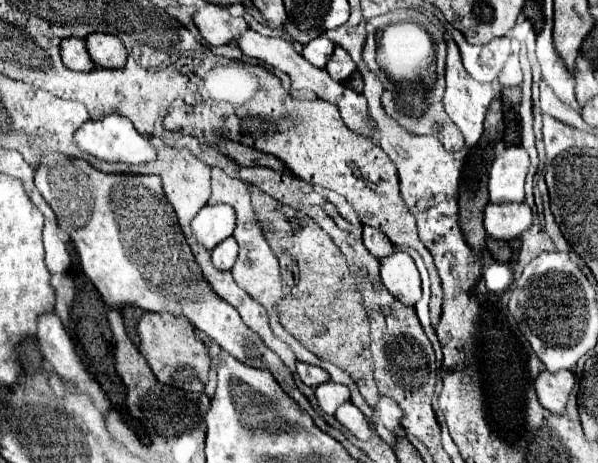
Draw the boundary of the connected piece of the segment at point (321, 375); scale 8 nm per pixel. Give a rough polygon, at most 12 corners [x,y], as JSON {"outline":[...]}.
{"outline":[[297,361],[297,373],[309,387],[329,381],[321,367]]}

